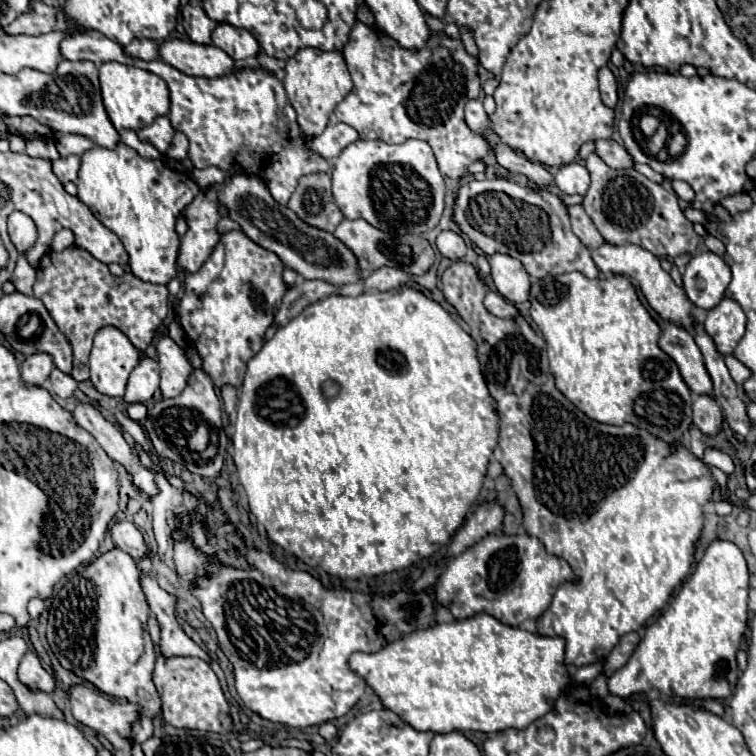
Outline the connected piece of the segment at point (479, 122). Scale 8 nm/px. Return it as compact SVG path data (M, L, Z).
M473 99L465 105L465 121L467 121L469 129L475 133L483 133L489 127L489 117L479 99Z

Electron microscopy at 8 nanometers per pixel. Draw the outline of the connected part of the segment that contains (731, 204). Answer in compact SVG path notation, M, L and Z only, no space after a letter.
M739 193L739 195L733 195L733 197L725 197L723 201L719 201L731 215L737 215L745 209L751 209L753 207L753 199L749 197L749 193Z

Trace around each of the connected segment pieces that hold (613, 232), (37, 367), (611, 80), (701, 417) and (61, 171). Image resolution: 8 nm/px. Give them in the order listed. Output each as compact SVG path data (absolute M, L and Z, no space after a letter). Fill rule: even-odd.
M595 153L585 161L591 173L591 185L583 199L583 209L593 219L599 233L611 245L639 245L657 257L679 257L683 253L693 255L699 245L699 235L693 231L693 223L685 219L677 195L663 185L647 179L635 169L611 169Z
M47 353L29 355L21 365L21 379L27 385L43 385L53 369L53 359Z
M609 67L599 69L599 89L601 89L603 103L607 107L615 107L617 105L617 81Z
M711 395L695 397L693 423L703 435L717 435L723 429L723 411Z
M69 155L65 159L53 161L53 173L61 183L65 181L77 181L77 171L81 167L81 157L79 155Z

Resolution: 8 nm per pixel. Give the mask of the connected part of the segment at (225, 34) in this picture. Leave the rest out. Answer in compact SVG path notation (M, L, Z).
M219 23L217 29L213 31L211 39L213 39L215 47L223 49L235 61L253 59L259 53L259 43L255 41L255 37L249 31L237 29L227 23Z

